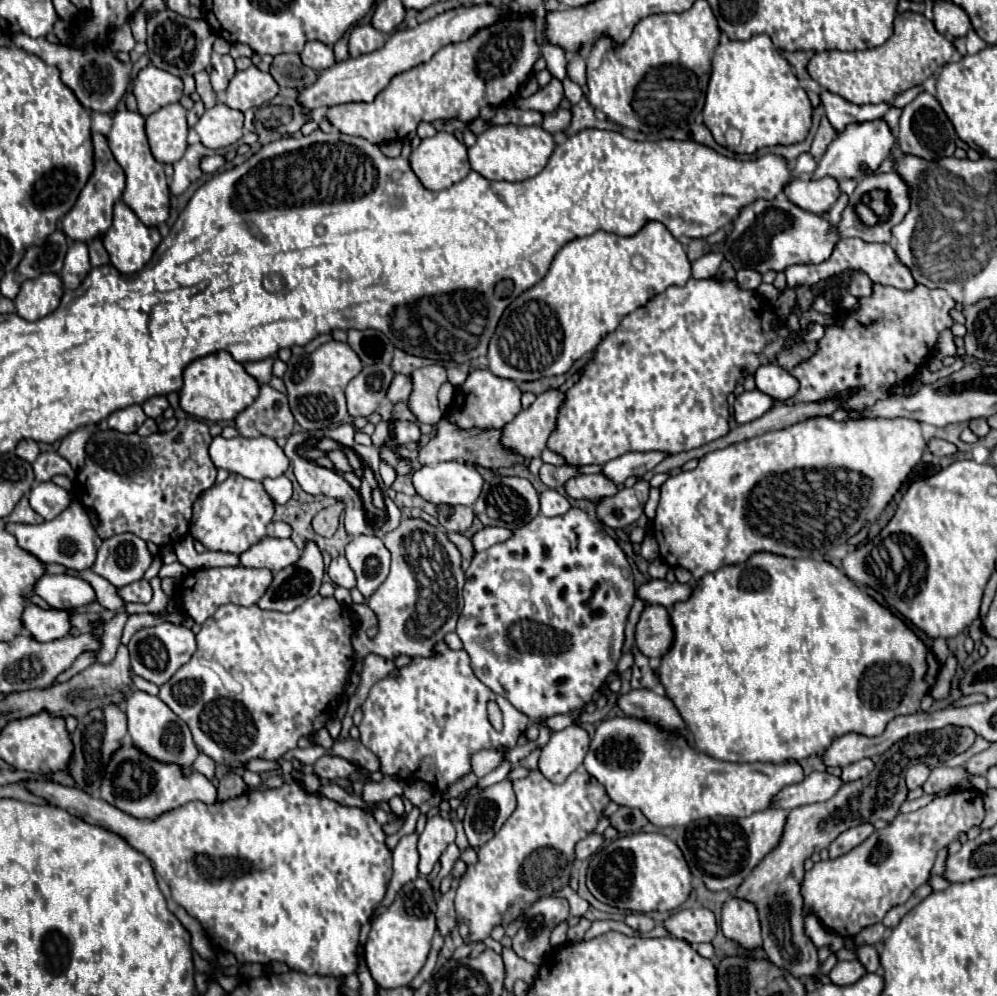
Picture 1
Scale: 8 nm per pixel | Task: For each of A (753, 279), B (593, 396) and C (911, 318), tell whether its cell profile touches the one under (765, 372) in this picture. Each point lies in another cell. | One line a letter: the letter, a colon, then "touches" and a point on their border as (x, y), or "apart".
A: apart
B: touches (762, 365)
C: touches (798, 387)

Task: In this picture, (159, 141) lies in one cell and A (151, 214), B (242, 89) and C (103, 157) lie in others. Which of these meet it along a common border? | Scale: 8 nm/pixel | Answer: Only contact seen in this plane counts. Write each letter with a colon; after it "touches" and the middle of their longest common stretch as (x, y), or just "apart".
A: touches (149, 144)
B: apart
C: apart

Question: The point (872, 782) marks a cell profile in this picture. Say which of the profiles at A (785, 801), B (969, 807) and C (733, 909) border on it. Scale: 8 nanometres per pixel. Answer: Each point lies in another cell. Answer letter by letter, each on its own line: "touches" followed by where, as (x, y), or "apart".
A: touches (816, 802)
B: touches (801, 894)
C: touches (757, 915)

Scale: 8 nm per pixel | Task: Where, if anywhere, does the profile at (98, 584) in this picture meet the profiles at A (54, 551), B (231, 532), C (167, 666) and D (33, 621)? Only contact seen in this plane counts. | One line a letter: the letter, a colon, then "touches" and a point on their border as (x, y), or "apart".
A: touches (79, 571)
B: apart
C: apart
D: apart

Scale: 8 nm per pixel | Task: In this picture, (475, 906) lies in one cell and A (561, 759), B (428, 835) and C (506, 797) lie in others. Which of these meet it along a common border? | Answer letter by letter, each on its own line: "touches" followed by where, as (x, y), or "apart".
A: touches (555, 782)
B: apart
C: touches (505, 820)

